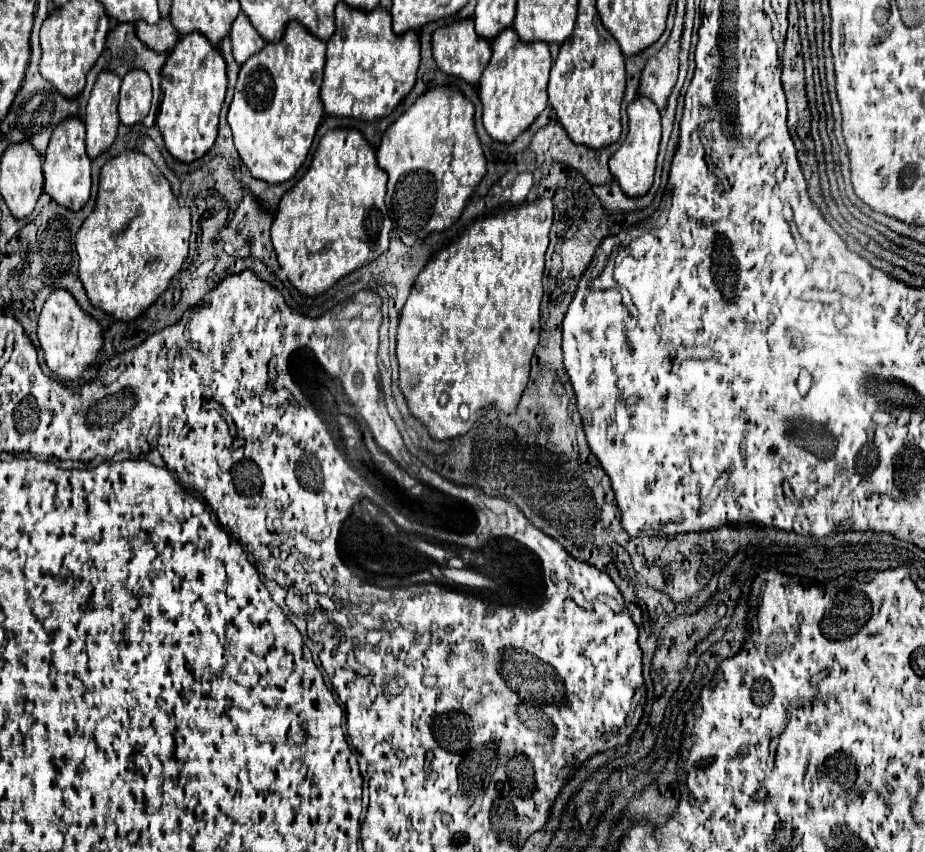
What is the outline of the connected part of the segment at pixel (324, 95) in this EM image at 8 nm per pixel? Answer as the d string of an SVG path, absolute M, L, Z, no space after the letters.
M346 2L336 6L336 32L326 42L326 66L324 66L324 82L320 90L320 98L324 102L324 110L330 116L348 116L358 120L376 120L388 116L398 102L412 90L416 82L416 72L420 64L420 40L414 30L404 32L402 36L392 32L390 12L384 8L374 10L358 10L350 8Z

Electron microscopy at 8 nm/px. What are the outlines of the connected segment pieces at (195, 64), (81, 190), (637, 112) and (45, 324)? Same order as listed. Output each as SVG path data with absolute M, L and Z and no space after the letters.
M190 32L178 40L162 68L162 100L156 114L156 126L164 136L168 152L180 162L202 158L218 134L218 116L226 98L228 74L222 54L200 34Z
M70 118L58 124L54 128L48 150L44 154L44 192L48 192L58 204L70 208L70 210L80 210L88 198L90 198L90 156L86 154L84 148L84 136L86 136L86 126L82 124L80 118Z
M640 96L628 106L628 120L630 120L630 136L622 146L616 150L616 154L610 158L610 172L618 180L620 188L628 196L644 196L654 180L654 166L658 156L658 144L660 144L660 112L658 106L646 98Z
M56 290L48 296L38 320L38 340L46 354L46 364L60 380L80 380L88 368L98 362L104 348L104 330L98 320L84 314L74 296L66 290Z

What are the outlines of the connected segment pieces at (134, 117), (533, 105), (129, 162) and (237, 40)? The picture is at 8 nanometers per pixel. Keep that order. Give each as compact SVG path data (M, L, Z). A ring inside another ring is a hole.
M130 70L122 78L120 88L120 102L118 102L120 122L126 126L140 122L150 110L150 100L152 100L150 76L144 70Z
M512 26L492 40L492 60L480 78L480 100L484 106L484 128L498 142L512 142L548 106L548 72L552 54L546 42L522 42Z
M122 152L100 170L96 206L76 234L80 280L90 302L106 314L132 320L166 288L188 258L190 208L182 208L156 164L140 152Z
M240 12L238 18L232 24L230 32L230 42L232 42L232 52L238 64L244 64L250 56L260 52L264 48L264 38L254 30L250 20Z

